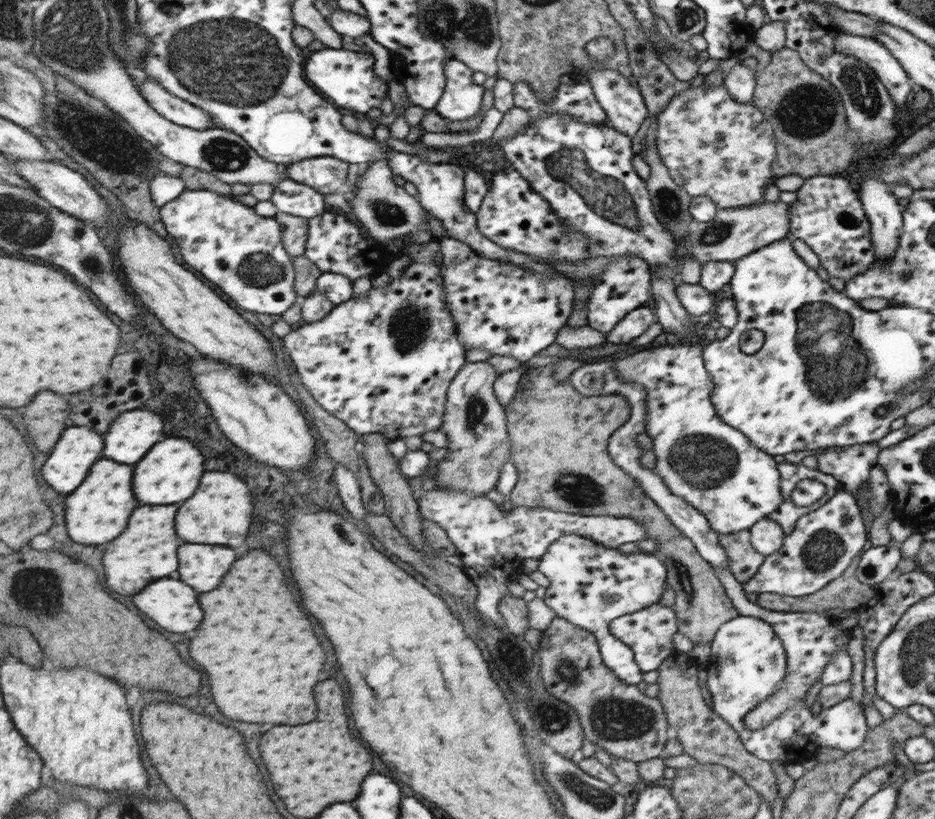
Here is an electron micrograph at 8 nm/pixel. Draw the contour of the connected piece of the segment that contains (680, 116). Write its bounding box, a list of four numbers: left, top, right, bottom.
[655,85,776,208]

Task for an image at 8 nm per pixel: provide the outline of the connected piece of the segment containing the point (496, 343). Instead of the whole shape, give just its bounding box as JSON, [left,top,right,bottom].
[440,237,576,361]

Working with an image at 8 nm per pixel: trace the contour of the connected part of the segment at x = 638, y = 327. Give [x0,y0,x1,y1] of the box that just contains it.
[606,306,657,344]

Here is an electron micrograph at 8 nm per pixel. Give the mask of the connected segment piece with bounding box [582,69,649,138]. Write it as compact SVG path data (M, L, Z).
M588 69L582 70L588 76L592 86L595 99L600 103L600 107L607 114L608 124L627 134L627 136L640 136L640 132L644 132L644 124L648 124L648 105L644 99L643 92L640 91L640 84L632 81L633 75L624 76L616 69Z

